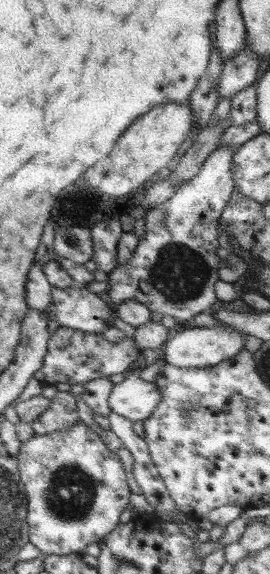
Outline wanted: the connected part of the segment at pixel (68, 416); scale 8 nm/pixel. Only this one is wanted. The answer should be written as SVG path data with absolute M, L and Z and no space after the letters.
M57 391L51 398L51 406L33 421L35 434L48 434L79 422L75 397L67 391Z

